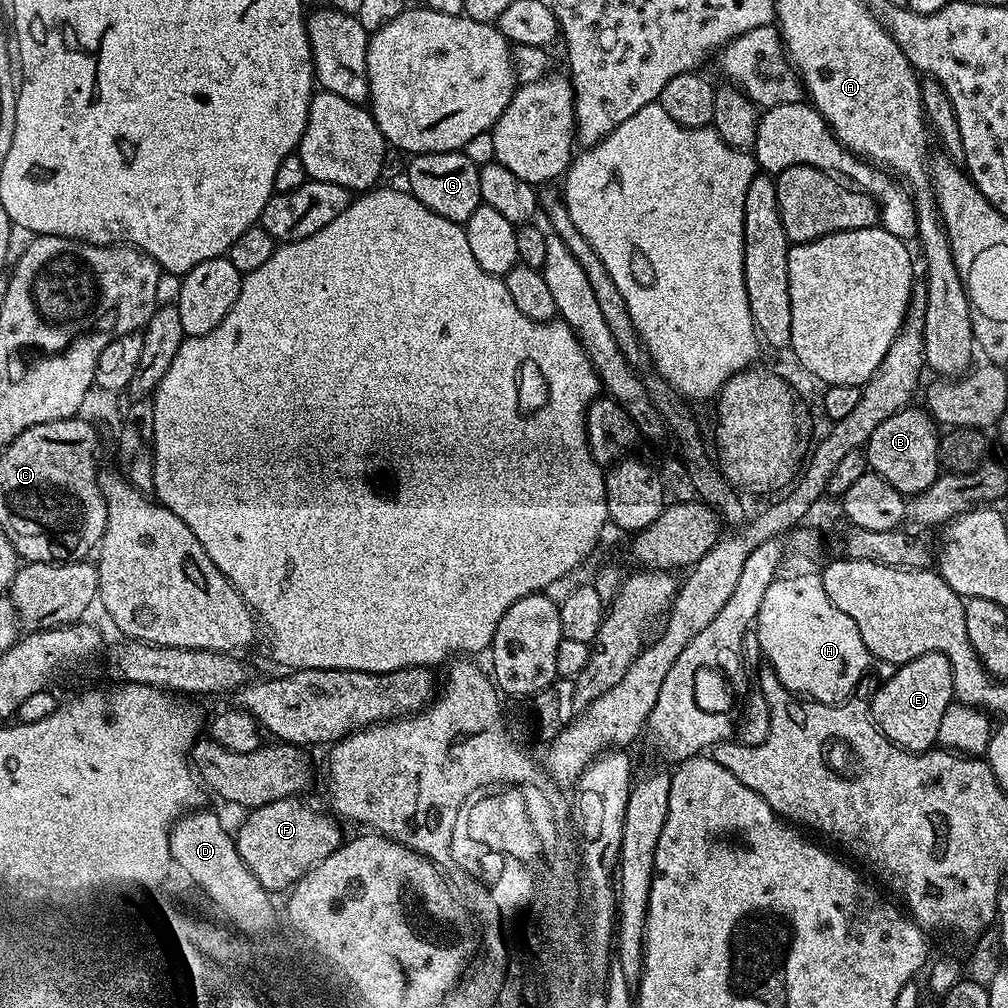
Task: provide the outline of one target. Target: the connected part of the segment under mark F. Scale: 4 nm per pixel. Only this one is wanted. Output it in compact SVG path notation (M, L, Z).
M285 798L249 811L240 829L235 829L238 854L258 883L264 885L269 893L276 894L279 888L291 889L311 868L322 863L340 847L340 828L335 824L337 821L325 812L307 808L300 798Z

